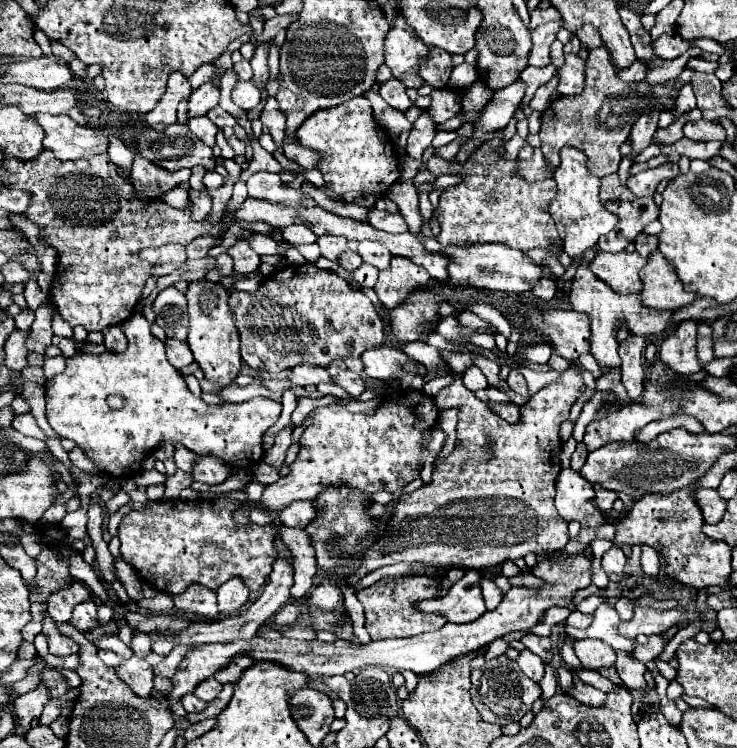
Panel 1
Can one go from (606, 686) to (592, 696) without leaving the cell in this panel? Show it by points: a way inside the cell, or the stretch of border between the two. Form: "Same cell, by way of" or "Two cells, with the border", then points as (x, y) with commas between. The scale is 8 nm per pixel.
Two cells, with the border (575, 672), (583, 683), (596, 687), (607, 694)

